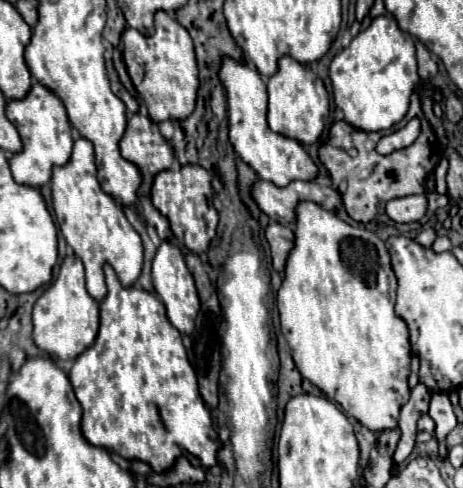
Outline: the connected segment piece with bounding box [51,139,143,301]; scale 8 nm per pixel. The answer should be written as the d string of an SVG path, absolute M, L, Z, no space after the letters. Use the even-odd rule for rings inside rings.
M77 139L73 145L73 155L71 155L69 163L53 169L51 191L53 191L53 209L55 209L59 229L65 237L65 241L75 251L75 255L85 265L89 295L95 301L105 299L105 281L103 281L105 263L109 263L115 269L123 287L135 285L135 281L141 275L141 267L143 267L141 237L129 225L129 221L125 219L125 213L117 205L117 201L111 195L101 191L99 181L97 181L93 145L87 139Z

